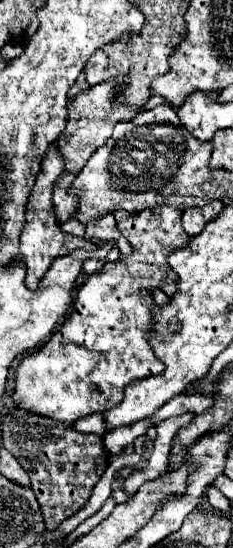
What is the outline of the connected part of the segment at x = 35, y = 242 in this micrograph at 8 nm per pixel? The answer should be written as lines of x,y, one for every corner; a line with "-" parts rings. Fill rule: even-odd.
50,145
50,149
46,151
46,155
42,157
40,161
40,173
36,177
36,183
30,191
30,197
26,201
26,221
24,221
24,229
22,229
22,235
20,235
20,259
24,261
26,265
26,287
28,289
36,289
40,279
44,277
44,273
48,271
48,267
52,265
52,261
56,257
64,257
64,255
70,255
72,251
76,249
84,249
84,251
92,251
96,249
98,245
94,245
92,241
88,239
82,239
82,237
74,237
74,235
68,235
68,233
62,233
56,217
54,217
54,211
52,211
52,189
54,189
54,183
56,179
60,177
60,173
64,171
64,161
58,153
58,149
54,145

